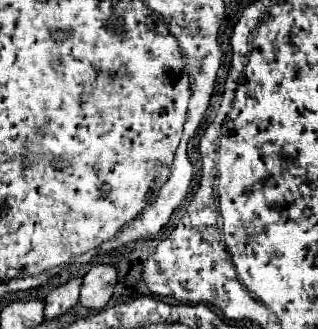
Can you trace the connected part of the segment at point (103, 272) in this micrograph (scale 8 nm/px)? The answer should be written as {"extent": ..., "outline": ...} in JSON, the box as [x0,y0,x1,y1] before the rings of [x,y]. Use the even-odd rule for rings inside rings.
{"extent":[79,263,119,309],"outline":[[[113,263],[93,265],[83,277],[79,303],[89,309],[103,309],[113,297],[117,279],[119,279],[119,271]]]}

